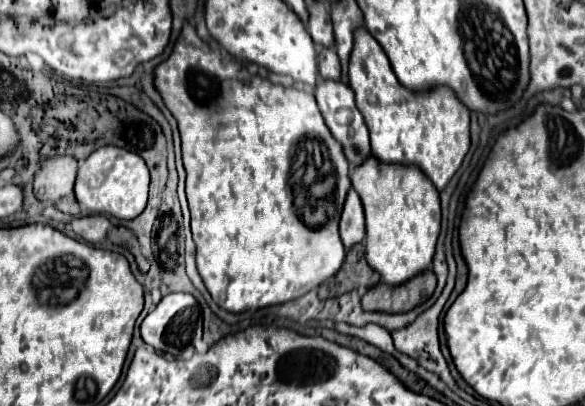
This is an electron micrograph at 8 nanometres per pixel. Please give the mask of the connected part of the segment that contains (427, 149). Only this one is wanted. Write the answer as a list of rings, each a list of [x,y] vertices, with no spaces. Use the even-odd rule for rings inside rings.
[[[359,27],[353,33],[353,51],[349,57],[349,87],[355,93],[355,105],[369,129],[371,151],[385,163],[419,165],[421,171],[443,189],[459,169],[469,151],[469,109],[449,87],[433,87],[415,95],[399,83],[381,45]]]

